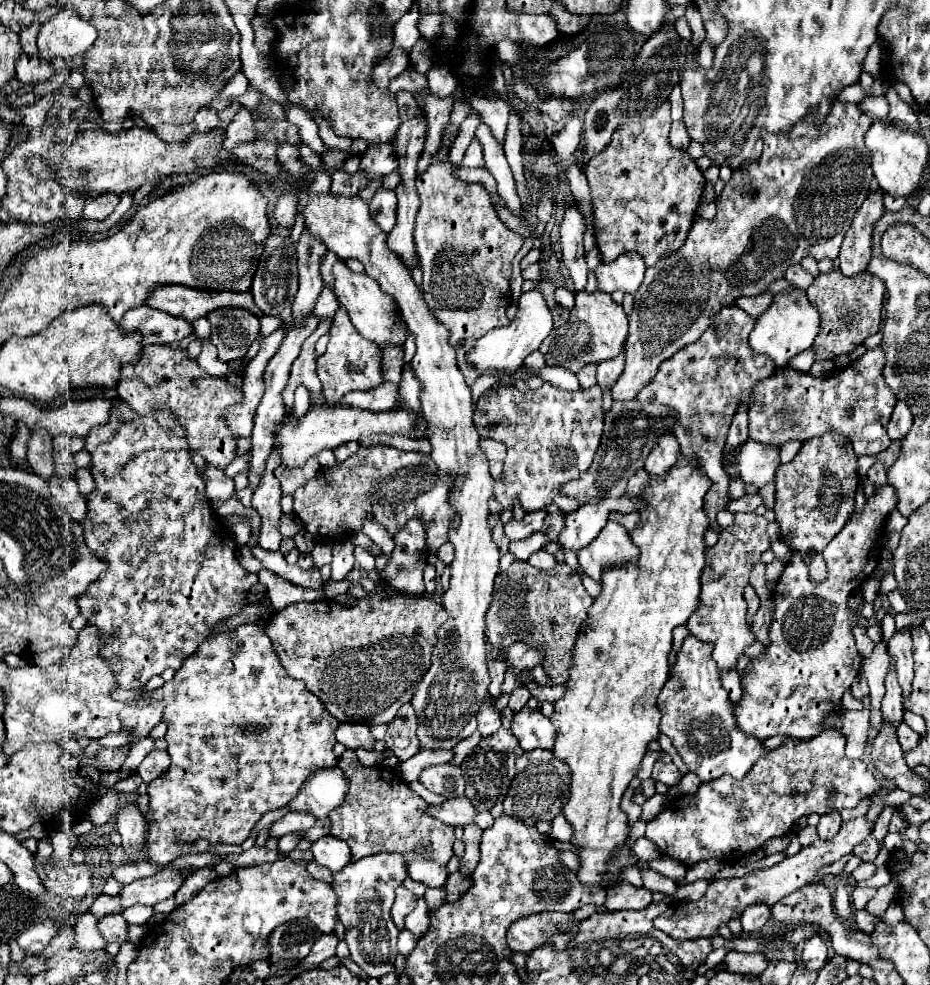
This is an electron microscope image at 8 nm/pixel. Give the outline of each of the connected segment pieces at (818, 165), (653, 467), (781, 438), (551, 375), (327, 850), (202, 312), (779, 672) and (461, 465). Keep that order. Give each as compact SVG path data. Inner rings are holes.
M833 100L825 122L817 124L813 114L809 114L809 118L805 118L805 122L797 122L789 134L769 134L765 138L761 158L757 162L745 162L745 166L733 170L731 180L715 200L717 216L713 220L695 218L681 250L647 268L645 280L633 296L635 306L629 316L629 336L625 340L625 370L611 388L615 400L635 398L637 392L653 380L659 364L695 342L723 306L735 304L739 296L757 296L767 292L775 280L783 278L791 264L799 264L809 254L815 260L837 258L843 236L849 230L857 206L861 206L867 198L869 182L873 178L871 154L863 142L871 122L873 120L855 104Z
M665 434L645 460L645 470L655 476L665 476L677 464L677 460L679 460L679 444L671 434Z
M873 348L847 368L835 370L827 378L815 378L809 372L799 374L789 366L777 368L773 376L753 386L749 438L765 446L781 446L789 440L805 442L825 432L839 432L851 440L857 456L879 454L891 444L887 436L887 422L897 402L895 392L883 378L883 366L885 352L881 348Z
M545 368L541 372L533 372L531 374L539 374L545 382L551 382L553 386L557 388L563 388L563 390L579 390L581 384L577 380L577 376L571 372L571 370L565 370L565 368Z
M331 834L311 842L311 852L313 858L319 866L329 868L331 872L341 870L343 866L347 866L351 862L351 852L349 846L337 838L333 838Z
M159 286L151 292L147 304L167 314L181 316L187 322L195 322L197 318L203 318L219 308L243 308L249 310L251 314L261 316L261 310L257 310L257 304L253 302L251 290L211 292L211 290L193 290L189 286Z
M877 486L875 496L865 504L865 510L853 514L841 534L837 534L823 550L829 576L821 584L809 582L803 558L791 552L773 592L775 614L769 628L771 644L765 648L765 656L753 658L745 668L743 698L735 706L737 726L743 732L761 740L775 734L809 740L823 730L823 720L829 714L841 712L841 696L849 690L861 668L861 658L851 632L859 622L859 616L849 610L849 598L853 590L859 588L865 572L869 576L877 568L883 528L893 508L893 486Z
M305 180L295 182L293 188L287 190L289 194L293 194L297 198L297 212L301 212L303 220L305 220L305 230L309 234L313 234L315 238L321 238L321 242L325 242L325 246L335 252L337 256L351 256L363 262L365 266L365 274L375 278L381 286L381 290L389 296L395 298L395 302L401 308L401 316L409 328L409 332L413 332L417 336L417 352L413 356L413 370L415 376L421 380L423 384L423 392L421 392L421 408L425 418L429 418L429 422L433 422L433 434L429 434L429 444L431 444L431 458L437 464L437 470L447 474L449 478L449 504L453 506L455 514L459 516L459 526L453 528L449 526L449 542L455 548L455 558L449 564L451 568L451 584L449 590L443 594L443 608L449 612L449 620L441 626L441 630L437 632L437 646L433 650L433 664L427 670L427 674L423 676L417 692L413 694L413 708L417 712L419 718L419 728L417 728L417 738L421 742L421 748L429 748L429 750L439 750L439 748L453 748L459 740L471 736L477 728L477 712L481 708L481 704L487 700L489 692L487 686L491 682L489 672L487 672L487 648L485 648L485 614L489 610L489 602L491 602L491 592L493 592L493 582L499 570L499 550L495 546L495 542L491 540L491 528L489 528L489 508L487 502L493 496L493 478L489 474L489 464L485 454L481 454L479 448L479 432L473 424L473 402L471 402L471 390L463 380L463 374L455 362L455 350L449 344L449 332L443 324L439 324L431 310L427 308L419 288L415 286L409 270L403 266L403 262L385 246L387 234L375 224L375 220L369 216L369 206L365 200L361 200L359 196L335 196L333 192L321 192L321 194L311 194L309 192L309 184ZM301 196L309 196L307 204L301 206L299 198Z

